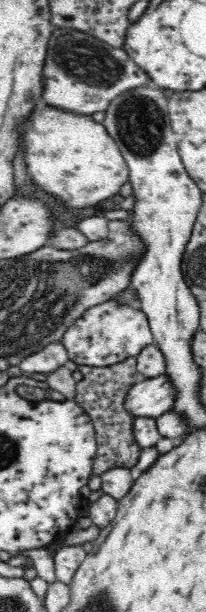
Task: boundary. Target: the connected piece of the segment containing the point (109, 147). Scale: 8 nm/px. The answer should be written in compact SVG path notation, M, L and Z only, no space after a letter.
M48 107L46 111L36 111L28 125L24 123L22 135L24 133L26 137L22 137L22 143L28 147L30 175L40 187L52 195L58 195L66 205L74 205L74 207L94 205L119 193L120 187L129 181L129 169L115 139L106 131L102 123L94 122L90 115L76 115Z

